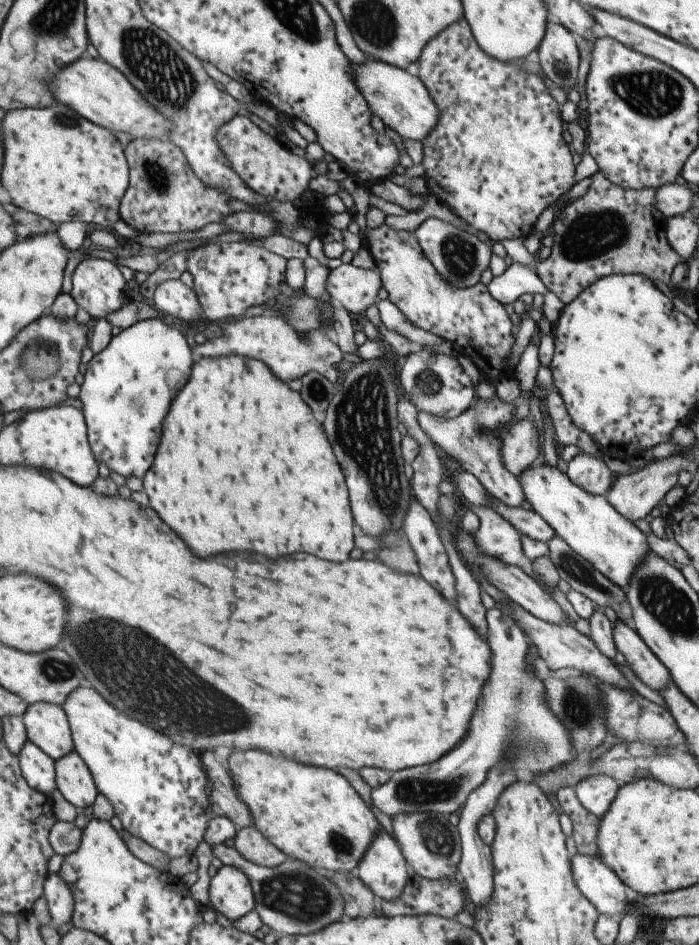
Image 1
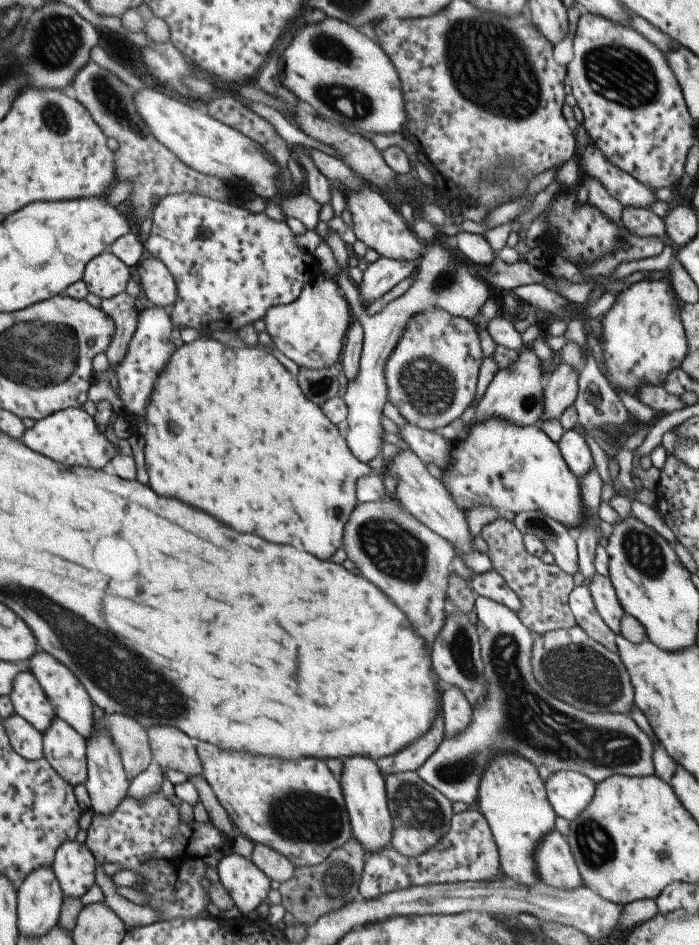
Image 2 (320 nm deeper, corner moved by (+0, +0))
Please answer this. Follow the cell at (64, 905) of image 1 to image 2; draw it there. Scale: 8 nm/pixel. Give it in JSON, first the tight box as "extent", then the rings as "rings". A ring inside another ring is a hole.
{"extent":[51,842,95,897],"rings":[[[62,842],[54,852],[51,868],[63,897],[80,897],[89,890],[95,876],[95,857],[84,843]]]}

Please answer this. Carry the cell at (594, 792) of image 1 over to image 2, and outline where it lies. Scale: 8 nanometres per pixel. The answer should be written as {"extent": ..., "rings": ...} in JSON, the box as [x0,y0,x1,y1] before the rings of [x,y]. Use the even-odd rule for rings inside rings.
{"extent":[544,771,595,820],"rings":[[[553,771],[544,782],[546,799],[556,816],[573,820],[589,804],[595,783],[577,771]]]}

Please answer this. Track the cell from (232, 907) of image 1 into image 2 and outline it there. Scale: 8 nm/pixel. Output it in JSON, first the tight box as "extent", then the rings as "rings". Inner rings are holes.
{"extent":[214,852,270,917],"rings":[[[228,852],[214,869],[218,881],[231,897],[241,916],[247,917],[261,902],[267,901],[270,880],[249,859]]]}

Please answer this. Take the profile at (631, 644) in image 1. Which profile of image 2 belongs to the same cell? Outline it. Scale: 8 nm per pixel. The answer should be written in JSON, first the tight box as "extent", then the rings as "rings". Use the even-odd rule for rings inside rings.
{"extent":[588,573,624,635],"rings":[[[595,573],[588,582],[595,610],[599,613],[601,620],[616,635],[619,633],[619,620],[624,615],[623,609],[617,600],[610,580],[606,576]]]}

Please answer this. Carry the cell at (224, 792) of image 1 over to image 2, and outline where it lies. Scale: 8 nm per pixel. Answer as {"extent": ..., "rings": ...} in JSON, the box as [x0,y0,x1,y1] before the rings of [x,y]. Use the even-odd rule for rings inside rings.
{"extent":[146,724,202,777],"rings":[[[156,724],[146,729],[153,762],[161,769],[179,770],[191,777],[201,776],[202,766],[194,740],[173,726]]]}

